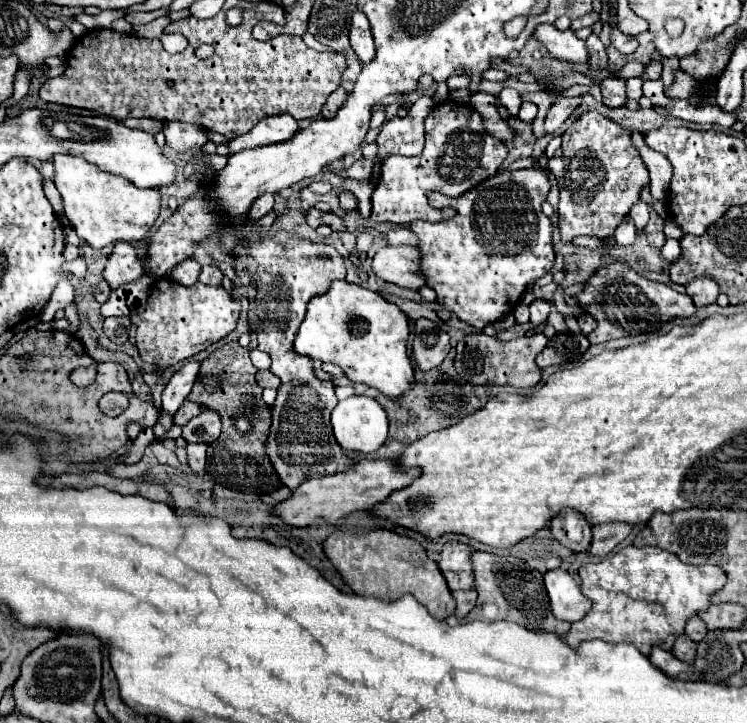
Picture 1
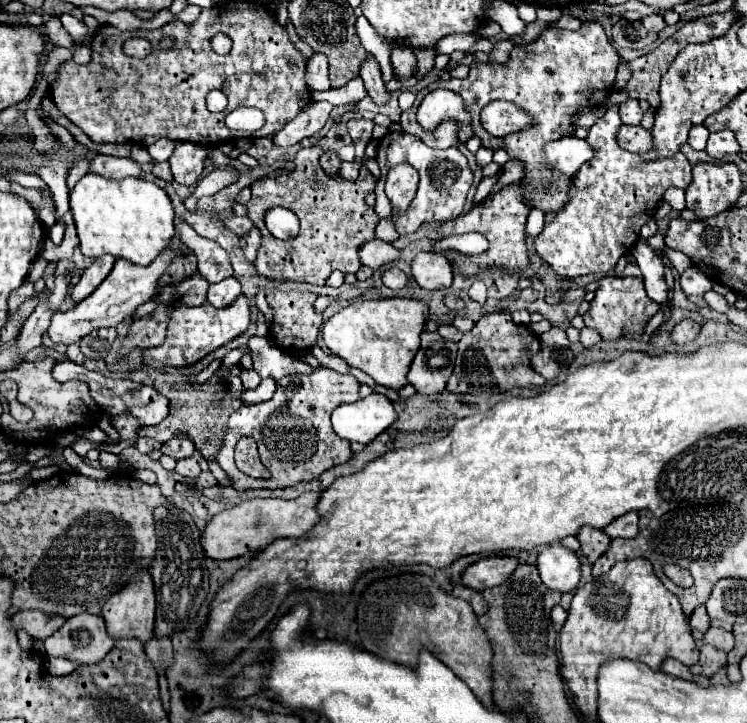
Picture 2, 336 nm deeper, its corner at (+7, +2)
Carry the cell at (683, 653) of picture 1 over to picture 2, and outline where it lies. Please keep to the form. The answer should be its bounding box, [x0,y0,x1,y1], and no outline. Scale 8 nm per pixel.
[690,645,726,677]

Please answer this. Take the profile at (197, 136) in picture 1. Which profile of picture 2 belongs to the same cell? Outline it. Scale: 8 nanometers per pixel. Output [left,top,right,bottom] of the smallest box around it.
[168,143,208,185]

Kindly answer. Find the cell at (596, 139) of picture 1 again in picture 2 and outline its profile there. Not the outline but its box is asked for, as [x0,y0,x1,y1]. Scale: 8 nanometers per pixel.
[534,105,692,277]

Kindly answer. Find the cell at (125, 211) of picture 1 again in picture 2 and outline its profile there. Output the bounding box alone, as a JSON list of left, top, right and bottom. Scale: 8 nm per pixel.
[70,173,176,265]

